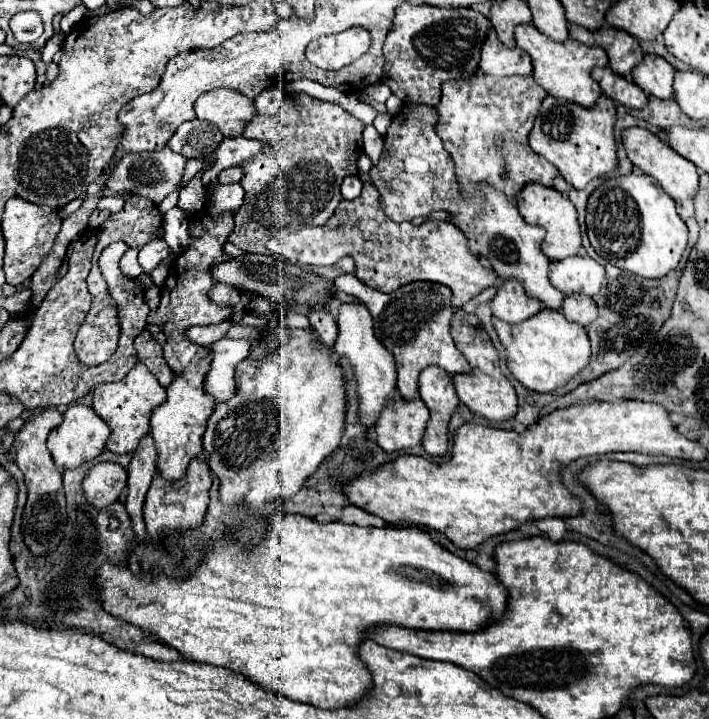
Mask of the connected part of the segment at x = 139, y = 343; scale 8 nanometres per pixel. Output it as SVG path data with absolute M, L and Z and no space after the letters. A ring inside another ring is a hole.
M145 329L137 335L135 339L135 349L139 353L139 361L143 361L147 365L147 369L159 379L159 383L163 387L167 387L173 381L173 371L169 369L167 361L163 359L163 347L159 345L159 341Z

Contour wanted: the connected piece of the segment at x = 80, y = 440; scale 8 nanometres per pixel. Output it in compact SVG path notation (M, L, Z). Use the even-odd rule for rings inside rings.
M77 403L77 405L67 407L67 411L63 413L63 423L49 433L47 447L59 469L69 469L69 467L75 469L81 463L95 459L105 449L107 437L109 437L107 423L103 423L103 419L99 419L99 415L95 415L95 411L91 407Z

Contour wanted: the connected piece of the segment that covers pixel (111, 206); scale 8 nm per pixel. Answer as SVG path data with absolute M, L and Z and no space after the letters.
M103 197L99 201L99 209L107 209L109 213L117 213L123 209L123 199L121 197Z

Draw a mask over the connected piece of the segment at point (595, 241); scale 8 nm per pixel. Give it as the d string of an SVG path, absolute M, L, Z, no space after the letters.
M631 171L621 177L605 179L587 199L587 237L591 247L611 265L631 271L641 277L659 279L677 267L685 247L687 247L687 225L675 211L675 201L645 173Z

